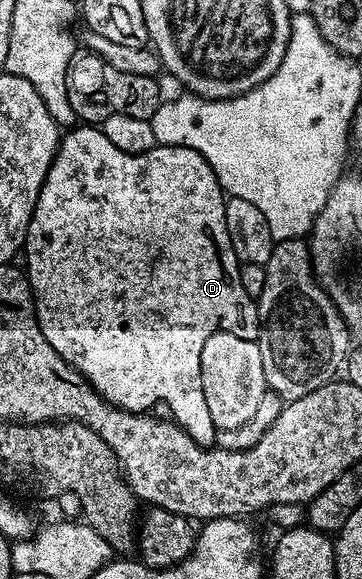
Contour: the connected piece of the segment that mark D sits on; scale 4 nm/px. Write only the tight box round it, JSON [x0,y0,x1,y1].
[23,126,261,448]

